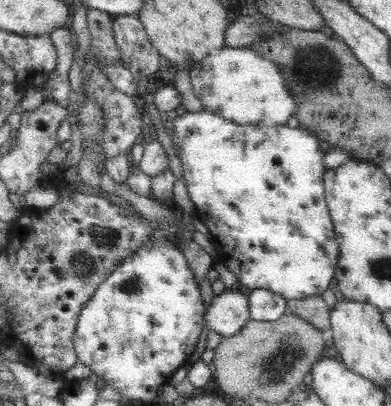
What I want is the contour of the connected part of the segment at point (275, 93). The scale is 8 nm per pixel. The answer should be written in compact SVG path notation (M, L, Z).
M224 46L195 63L190 70L194 91L204 102L205 109L238 125L258 124L261 121L269 125L284 125L296 111L296 101L286 85L280 66L251 47L236 49Z

